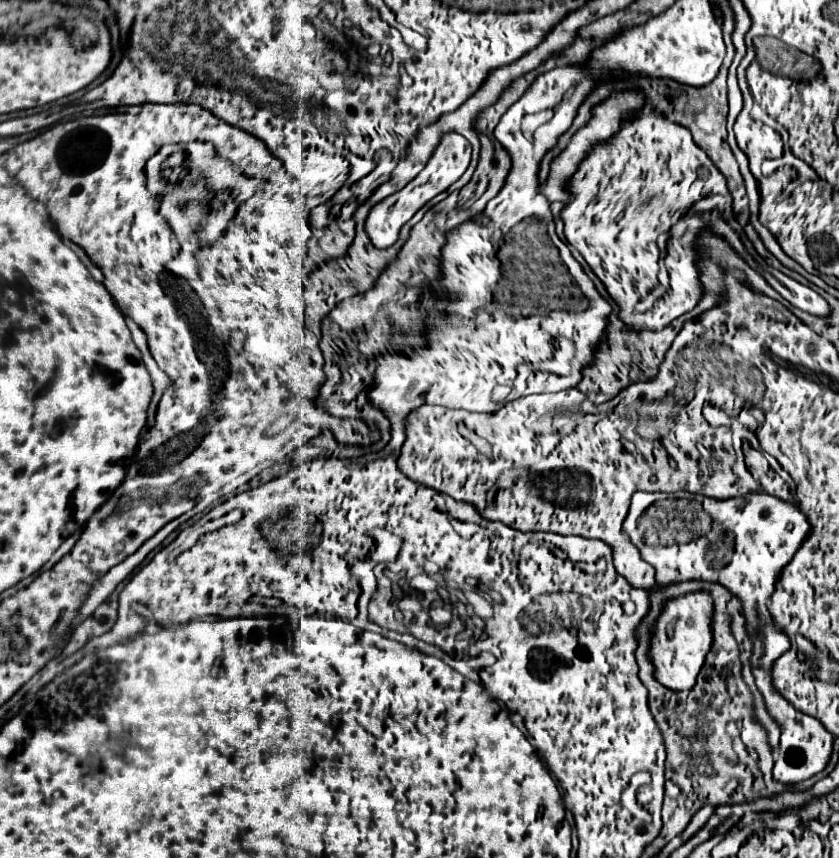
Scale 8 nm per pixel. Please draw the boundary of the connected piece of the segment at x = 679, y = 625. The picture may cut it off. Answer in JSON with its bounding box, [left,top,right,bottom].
[649,591,715,691]

